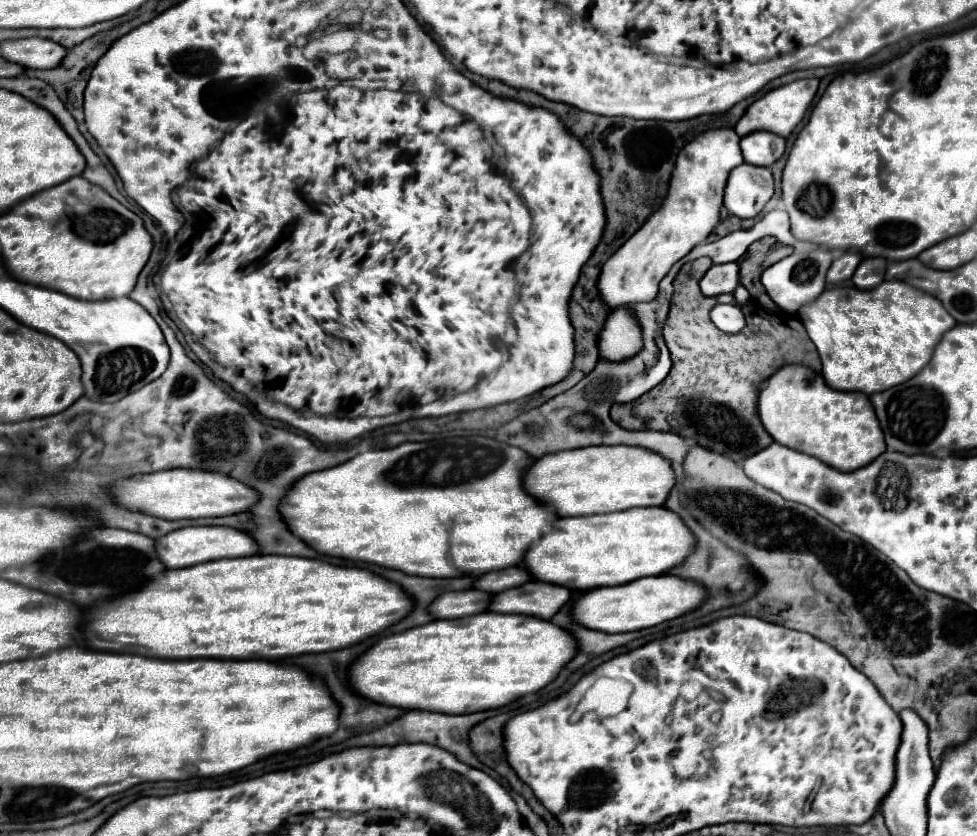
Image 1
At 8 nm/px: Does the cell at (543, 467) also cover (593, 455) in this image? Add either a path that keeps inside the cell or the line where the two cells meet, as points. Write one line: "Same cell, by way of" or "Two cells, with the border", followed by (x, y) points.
Same cell, by way of (569, 458)

